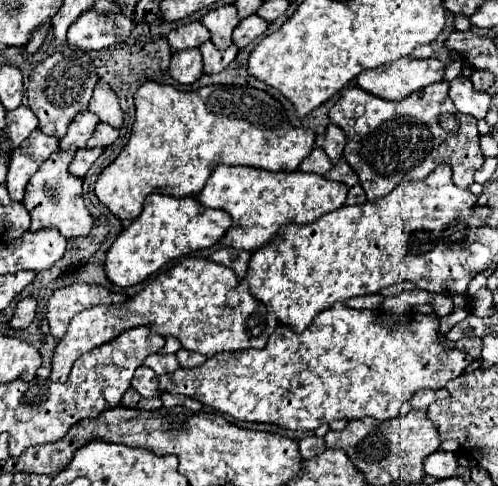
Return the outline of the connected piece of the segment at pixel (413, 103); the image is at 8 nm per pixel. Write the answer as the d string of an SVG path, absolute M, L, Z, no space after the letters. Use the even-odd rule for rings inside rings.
M442 80L414 92L404 102L382 100L358 86L346 88L340 100L330 110L330 122L340 126L346 134L344 158L358 174L368 200L386 196L396 184L410 180L424 180L438 164L448 164L454 172L454 184L468 188L474 182L474 172L482 166L480 134L472 116L460 114L450 96L450 82ZM452 112L460 118L460 132L450 134L438 124L438 114Z

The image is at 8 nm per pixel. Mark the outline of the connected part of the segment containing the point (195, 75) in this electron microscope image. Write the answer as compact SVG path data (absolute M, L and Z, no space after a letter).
M198 48L180 50L172 54L170 76L180 84L194 84L202 76L202 54Z

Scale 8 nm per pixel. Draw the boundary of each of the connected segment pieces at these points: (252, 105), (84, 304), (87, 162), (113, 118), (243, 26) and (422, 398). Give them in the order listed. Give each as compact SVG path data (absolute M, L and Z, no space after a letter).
M146 82L136 96L136 122L118 158L96 180L96 198L118 218L136 220L148 194L196 196L218 164L294 172L314 148L314 130L290 126L278 100L246 86L204 86L192 92Z
M72 284L66 288L54 290L46 306L46 320L50 332L56 340L66 334L66 328L74 314L98 306L98 304L120 304L126 296L122 292L112 292L98 284Z
M80 148L70 164L70 174L78 176L78 178L84 178L84 174L88 172L88 168L96 162L96 158L102 154L102 148Z
M100 80L94 88L94 96L90 100L90 110L94 114L98 114L100 122L106 122L114 128L120 128L124 122L124 112L120 110L118 98L116 98L114 90L104 80Z
M252 14L252 16L244 18L238 24L238 28L234 30L234 38L232 40L234 40L234 44L238 48L246 48L250 42L254 42L256 38L260 38L266 32L266 28L268 28L268 22L264 18L260 18L260 16Z
M420 390L410 398L410 404L414 410L420 410L420 408L424 410L438 398L448 398L448 392L446 390L436 390L436 392L434 390Z

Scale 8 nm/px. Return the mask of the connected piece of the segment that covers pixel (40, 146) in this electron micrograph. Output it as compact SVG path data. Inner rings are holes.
M34 130L14 152L8 164L8 176L6 176L6 188L10 192L10 198L14 202L20 202L24 196L24 188L38 170L38 166L48 160L52 152L58 150L58 140L52 136L46 136L40 130Z

